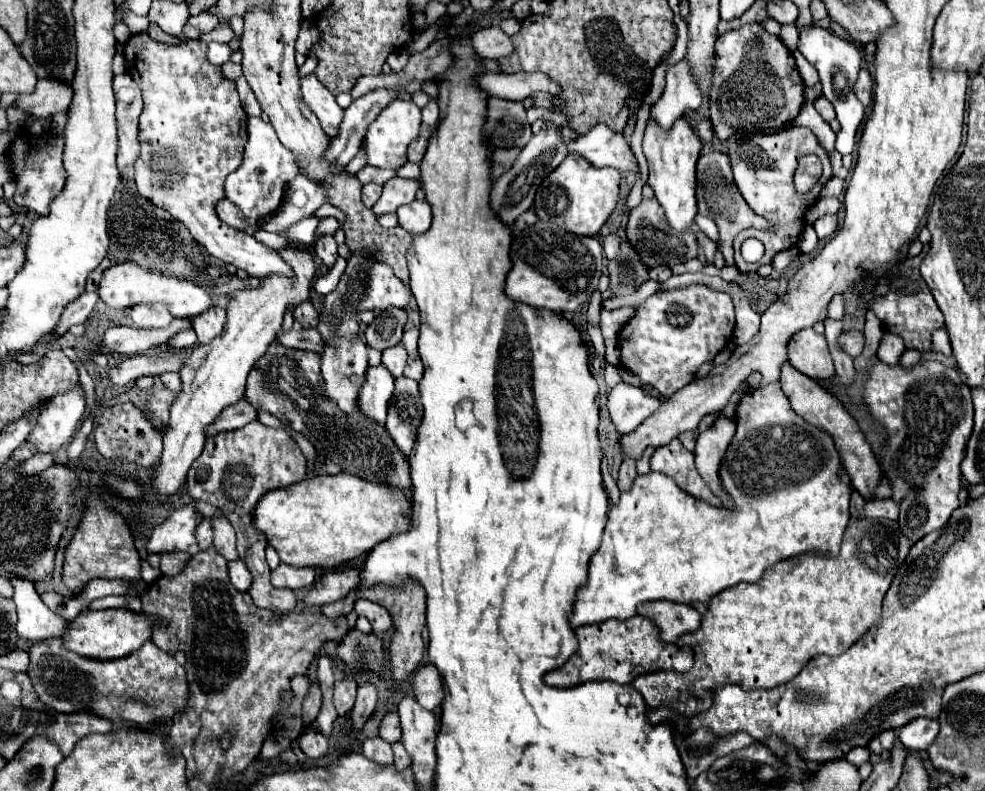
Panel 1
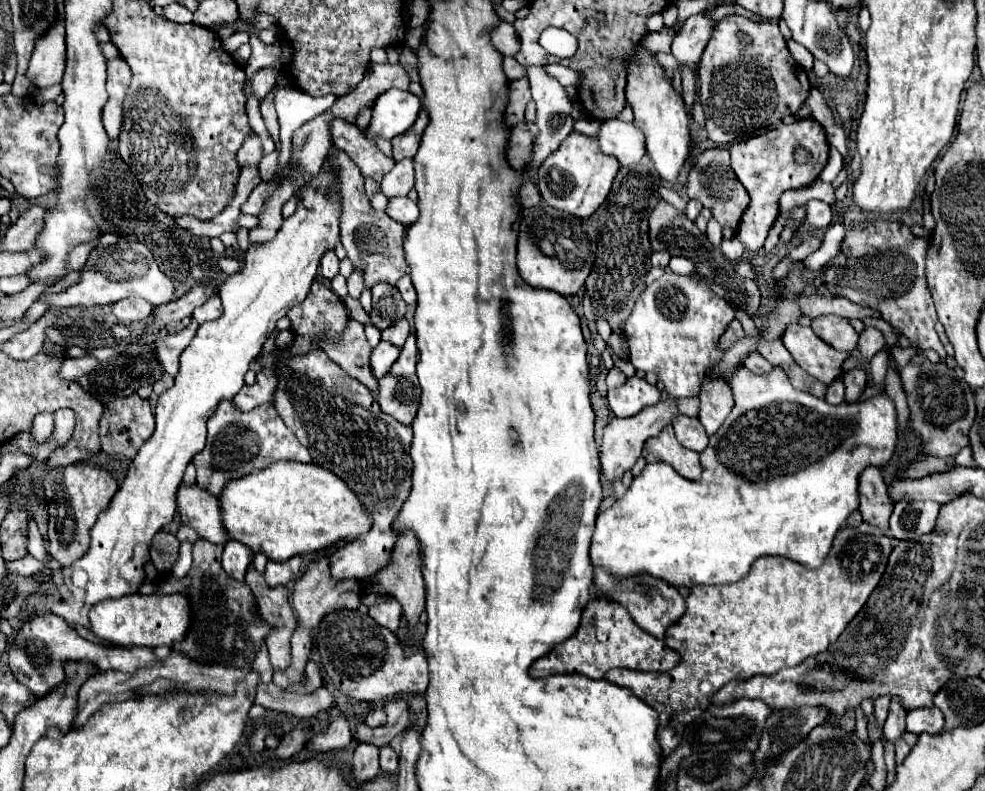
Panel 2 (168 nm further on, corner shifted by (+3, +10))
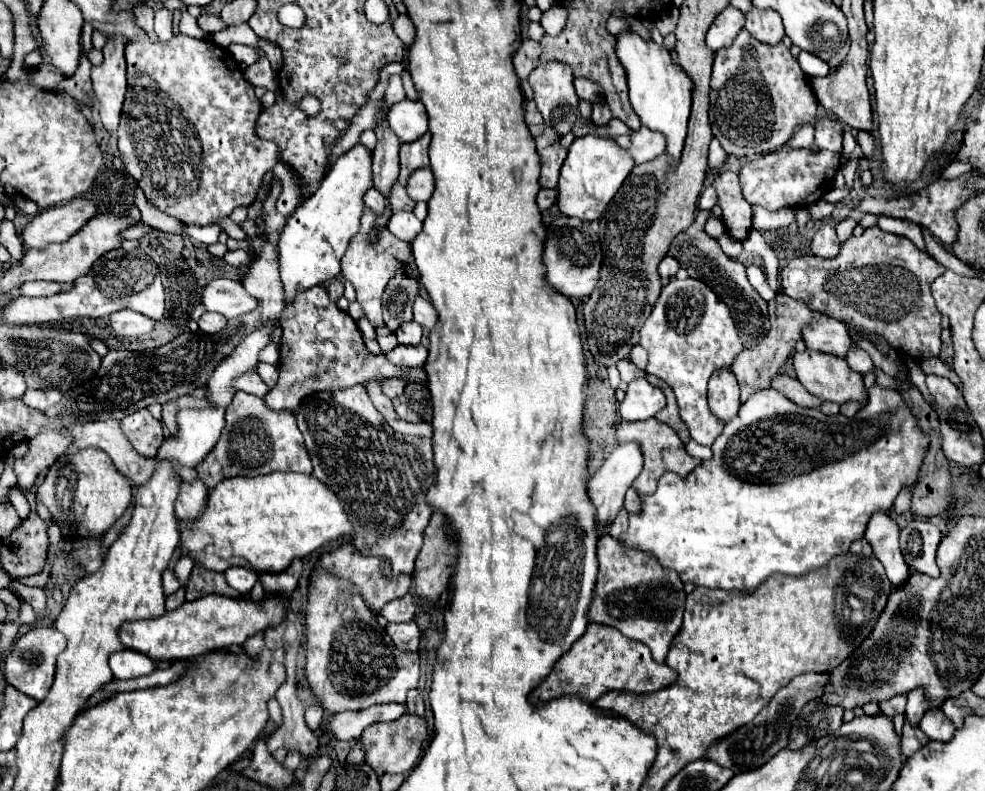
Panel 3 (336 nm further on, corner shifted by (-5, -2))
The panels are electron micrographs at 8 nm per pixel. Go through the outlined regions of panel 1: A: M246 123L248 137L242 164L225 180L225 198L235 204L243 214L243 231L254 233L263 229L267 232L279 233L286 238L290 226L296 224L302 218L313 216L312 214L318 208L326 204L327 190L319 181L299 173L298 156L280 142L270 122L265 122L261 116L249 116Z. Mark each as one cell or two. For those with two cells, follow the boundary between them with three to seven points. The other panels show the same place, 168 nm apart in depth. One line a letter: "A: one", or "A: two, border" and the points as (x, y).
A: two, border (299, 173), (285, 187), (281, 203), (276, 210), (266, 215), (260, 221), (261, 228)

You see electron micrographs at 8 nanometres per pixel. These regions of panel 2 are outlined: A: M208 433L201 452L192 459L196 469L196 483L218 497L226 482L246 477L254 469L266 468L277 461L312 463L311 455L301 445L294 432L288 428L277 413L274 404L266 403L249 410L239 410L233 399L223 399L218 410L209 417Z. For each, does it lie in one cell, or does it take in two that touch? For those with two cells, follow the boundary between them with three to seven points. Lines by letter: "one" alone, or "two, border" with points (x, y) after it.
A: one

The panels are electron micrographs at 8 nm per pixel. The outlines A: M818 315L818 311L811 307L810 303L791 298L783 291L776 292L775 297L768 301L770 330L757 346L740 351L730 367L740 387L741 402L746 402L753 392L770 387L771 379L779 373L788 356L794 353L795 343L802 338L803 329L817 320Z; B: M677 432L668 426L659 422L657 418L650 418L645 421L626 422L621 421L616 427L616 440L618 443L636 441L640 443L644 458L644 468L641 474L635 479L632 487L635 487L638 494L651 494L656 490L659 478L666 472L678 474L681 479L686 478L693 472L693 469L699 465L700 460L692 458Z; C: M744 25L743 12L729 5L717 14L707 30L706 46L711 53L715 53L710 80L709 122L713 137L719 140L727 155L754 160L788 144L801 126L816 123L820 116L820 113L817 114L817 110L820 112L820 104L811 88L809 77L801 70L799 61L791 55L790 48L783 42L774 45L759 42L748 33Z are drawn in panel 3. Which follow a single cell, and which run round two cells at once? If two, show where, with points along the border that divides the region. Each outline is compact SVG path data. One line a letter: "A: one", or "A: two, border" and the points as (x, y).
A: one
B: one
C: two, border (744, 27), (735, 35), (734, 40), (727, 47), (722, 47), (715, 53)

